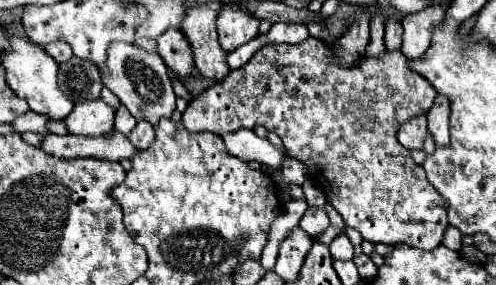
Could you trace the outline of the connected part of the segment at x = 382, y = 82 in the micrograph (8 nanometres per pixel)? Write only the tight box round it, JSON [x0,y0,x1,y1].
[182,37,448,251]

